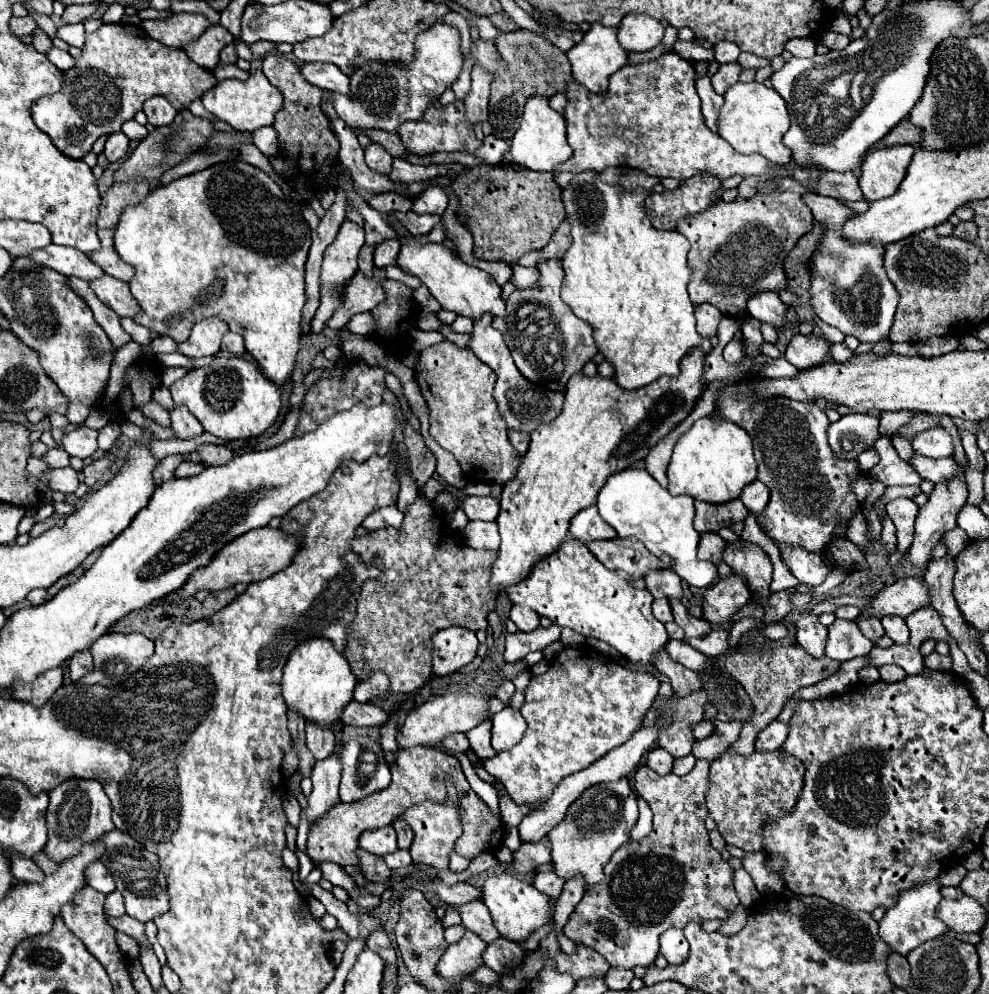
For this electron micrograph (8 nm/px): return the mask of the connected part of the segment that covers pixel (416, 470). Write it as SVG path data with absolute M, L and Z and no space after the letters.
M410 423L404 427L404 443L408 447L408 467L416 485L424 485L436 469L436 457L426 447L420 431L416 431Z

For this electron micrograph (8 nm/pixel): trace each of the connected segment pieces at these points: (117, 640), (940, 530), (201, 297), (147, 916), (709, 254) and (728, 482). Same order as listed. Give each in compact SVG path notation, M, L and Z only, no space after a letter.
M106 633L102 635L98 641L94 641L94 645L90 647L92 657L94 657L94 671L86 675L86 679L80 679L80 685L106 685L106 687L114 687L116 683L122 683L128 675L136 673L142 665L146 665L146 661L154 655L154 643L144 637L142 633L130 633L130 635L122 635L122 633Z
M952 477L944 483L936 483L932 493L928 495L928 503L920 507L918 515L916 515L916 523L914 523L914 541L912 547L908 549L908 561L914 567L924 567L930 561L930 551L934 549L934 545L940 541L940 537L956 527L956 515L958 511L964 507L968 497L966 491L966 483L962 477Z
M226 161L226 163L216 163L204 171L198 171L194 175L186 175L180 177L168 185L160 185L154 191L150 191L146 195L146 199L134 207L128 207L122 217L120 223L116 227L114 233L114 245L116 251L120 253L120 257L130 263L136 269L134 279L130 281L130 291L132 295L138 299L140 307L142 307L142 315L134 317L134 321L138 321L140 325L160 333L160 335L168 335L174 341L184 341L190 335L190 329L208 317L218 317L222 319L228 329L232 333L238 333L244 337L246 343L246 351L258 361L262 373L274 381L278 387L282 387L288 377L290 371L294 369L294 361L296 361L296 353L298 353L298 343L300 343L300 317L302 317L302 307L306 303L306 295L304 295L304 263L306 263L306 255L310 249L310 227L304 221L302 215L296 215L288 197L284 195L282 187L270 177L266 175L262 169L248 165L246 161Z
M110 831L104 833L100 837L100 841L104 843L106 851L102 853L100 861L104 863L104 867L110 869L116 889L122 893L124 897L124 905L126 905L126 913L138 921L150 921L156 915L162 915L168 911L170 903L168 903L168 893L166 893L166 877L164 873L160 873L158 865L152 863L158 857L150 851L146 851L138 841L134 841L128 833L124 831Z
M804 165L810 173L810 183L802 185L794 177L774 179L774 193L756 193L754 197L736 197L734 201L718 201L706 211L684 217L678 221L676 231L682 233L692 249L688 253L688 267L692 269L692 279L688 283L688 295L694 307L710 303L726 317L742 319L746 317L746 301L762 291L782 291L786 289L784 259L794 249L798 239L812 231L814 219L810 219L810 209L802 201L802 195L816 193L812 183L824 171L822 167Z
M708 417L698 419L674 445L674 453L668 465L668 491L672 495L690 495L692 499L704 501L704 503L728 503L732 499L738 499L742 489L756 479L756 461L752 453L752 439L748 433L734 425L732 421L712 421Z

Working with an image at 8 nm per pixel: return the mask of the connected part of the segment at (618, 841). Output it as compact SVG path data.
M626 777L614 783L588 787L568 807L564 821L560 821L548 833L552 845L554 873L566 881L570 881L572 877L582 877L586 889L600 883L604 879L602 873L604 865L610 861L614 851L630 839L630 831L636 825L636 821L638 821L636 795L632 793Z

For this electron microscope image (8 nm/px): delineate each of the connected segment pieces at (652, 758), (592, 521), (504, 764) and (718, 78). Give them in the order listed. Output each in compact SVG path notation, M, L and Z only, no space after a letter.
M660 747L652 749L652 751L648 753L648 757L646 757L646 765L648 765L652 771L656 771L658 775L668 775L670 769L672 769L672 763L674 763L674 757L672 757L668 751L660 749Z
M586 507L582 509L570 523L570 535L580 539L582 543L590 543L590 541L600 541L600 539L614 539L616 531L604 521L600 519L598 507Z
M566 647L550 661L548 671L544 675L532 675L530 685L526 687L526 701L520 713L526 719L528 729L522 741L510 751L498 753L496 757L484 761L484 769L504 783L514 803L530 803L534 807L540 807L540 803L548 801L548 795L552 795L554 787L564 777L586 769L588 765L604 757L610 749L620 747L630 739L634 731L640 729L642 717L652 707L658 695L658 687L660 681L656 677L648 673L642 675L628 671L614 659L608 659L606 655L590 647Z
M726 63L726 65L720 65L720 69L712 75L712 87L714 87L714 91L720 93L720 95L724 95L726 89L738 81L740 71L742 71L740 63Z

